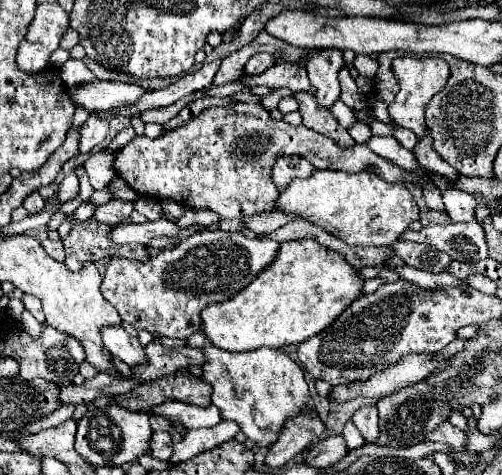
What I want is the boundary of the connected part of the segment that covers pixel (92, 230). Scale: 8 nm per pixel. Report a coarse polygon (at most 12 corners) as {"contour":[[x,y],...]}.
{"contour":[[76,223],[64,239],[70,271],[84,263],[126,257],[148,261],[144,245],[118,245],[112,227]]}

